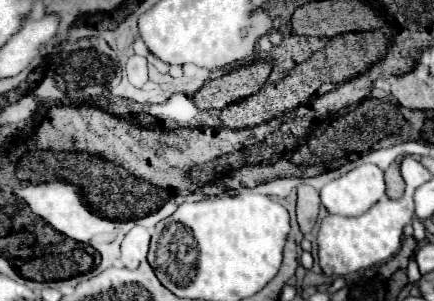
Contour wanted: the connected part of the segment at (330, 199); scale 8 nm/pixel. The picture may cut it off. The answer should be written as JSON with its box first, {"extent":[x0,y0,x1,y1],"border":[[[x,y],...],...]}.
{"extent":[321,164,385,216],"border":[[[361,164],[331,180],[321,190],[321,202],[329,214],[361,216],[385,196],[383,170],[375,164]]]}

